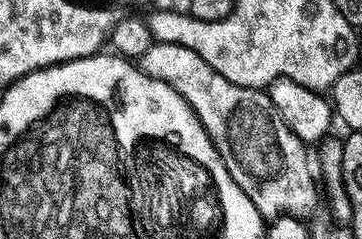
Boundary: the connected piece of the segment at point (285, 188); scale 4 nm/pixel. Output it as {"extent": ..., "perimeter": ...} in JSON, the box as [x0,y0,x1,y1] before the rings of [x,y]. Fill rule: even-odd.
{"extent":[140,43,320,222],"perimeter":[[[155,43],[140,58],[143,72],[172,86],[197,113],[212,138],[228,174],[252,198],[252,206],[269,222],[280,216],[295,216],[306,222],[320,208],[320,188],[312,160],[306,157],[307,145],[292,132],[288,122],[280,118],[280,110],[272,106],[269,91],[228,82],[224,74],[216,74],[200,54],[188,46]]]}

